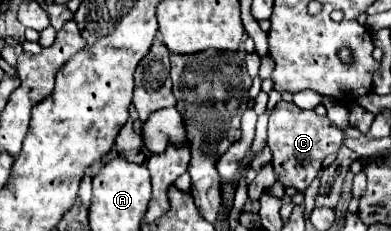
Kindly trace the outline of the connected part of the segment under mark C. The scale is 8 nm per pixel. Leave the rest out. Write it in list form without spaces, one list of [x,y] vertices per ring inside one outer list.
[[[278,102],[272,108],[268,122],[268,148],[272,150],[272,168],[278,182],[296,190],[306,190],[308,184],[322,172],[324,160],[338,154],[344,134],[330,124],[326,116],[318,116],[314,110],[302,110],[294,102]]]

